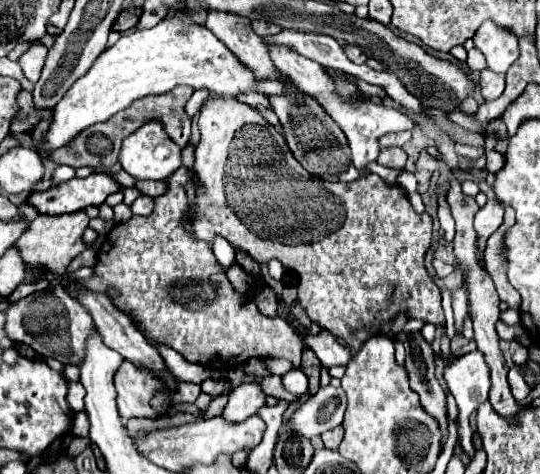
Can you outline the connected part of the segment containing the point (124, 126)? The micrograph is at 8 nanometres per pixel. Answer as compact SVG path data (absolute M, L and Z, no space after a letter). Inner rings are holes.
M177 85L177 89L173 89L171 93L161 93L157 97L137 99L137 101L133 101L133 105L129 105L121 113L115 113L109 121L105 121L101 125L93 125L93 127L85 129L85 133L79 133L79 137L73 141L73 145L69 145L69 149L57 149L57 153L53 153L53 157L51 157L51 161L59 163L59 165L71 165L75 169L77 167L91 167L91 169L113 167L119 159L123 139L129 137L133 131L137 131L141 125L145 125L149 121L161 121L165 133L179 147L185 147L189 141L189 135L191 135L191 119L185 113L187 95L189 97L193 95L193 87Z

